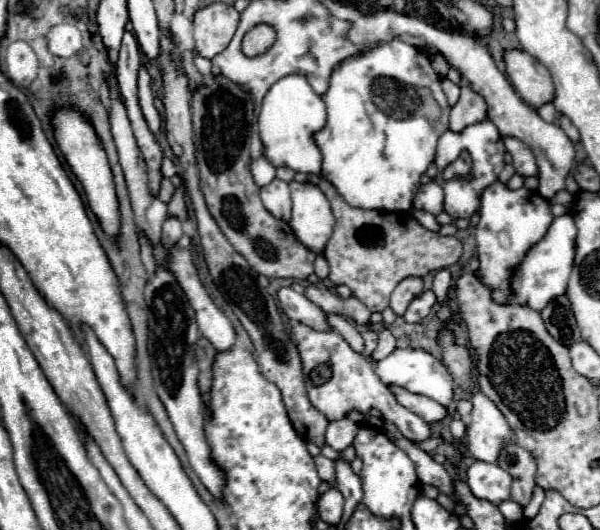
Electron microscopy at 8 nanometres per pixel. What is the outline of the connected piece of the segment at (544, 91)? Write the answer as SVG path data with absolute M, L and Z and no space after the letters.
M508 50L504 62L514 88L528 106L540 108L554 100L554 84L546 66L522 50Z

